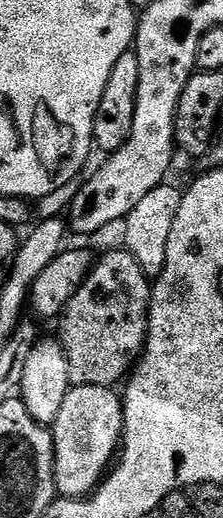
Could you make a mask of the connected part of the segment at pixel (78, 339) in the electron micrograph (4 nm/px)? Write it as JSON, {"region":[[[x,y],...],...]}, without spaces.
{"region":[[[124,248],[113,250],[96,259],[93,271],[83,280],[79,292],[71,296],[65,313],[59,319],[61,334],[59,341],[65,350],[69,365],[69,381],[73,386],[107,386],[116,387],[130,373],[131,367],[141,356],[145,348],[145,337],[149,331],[149,295],[151,280],[135,264],[135,256],[131,256]]]}

